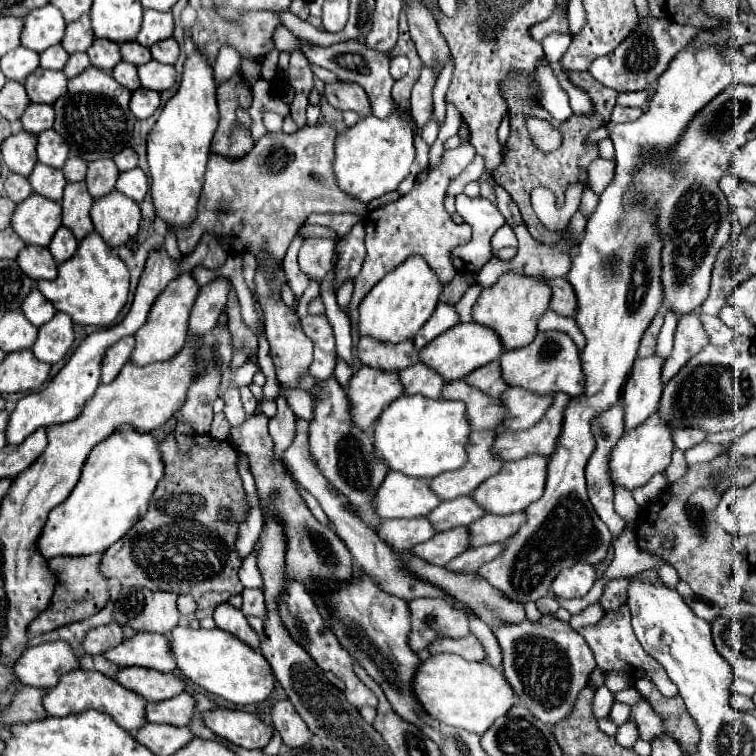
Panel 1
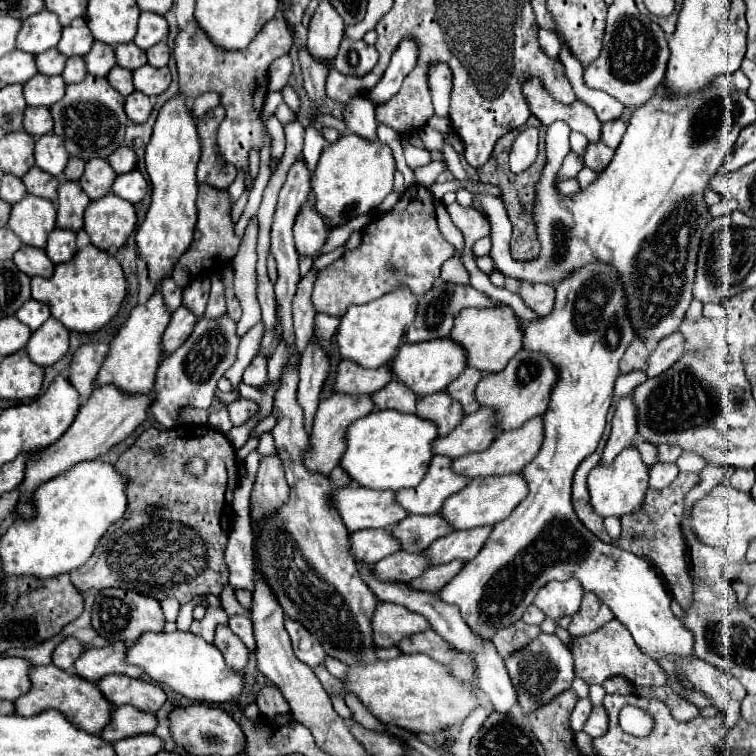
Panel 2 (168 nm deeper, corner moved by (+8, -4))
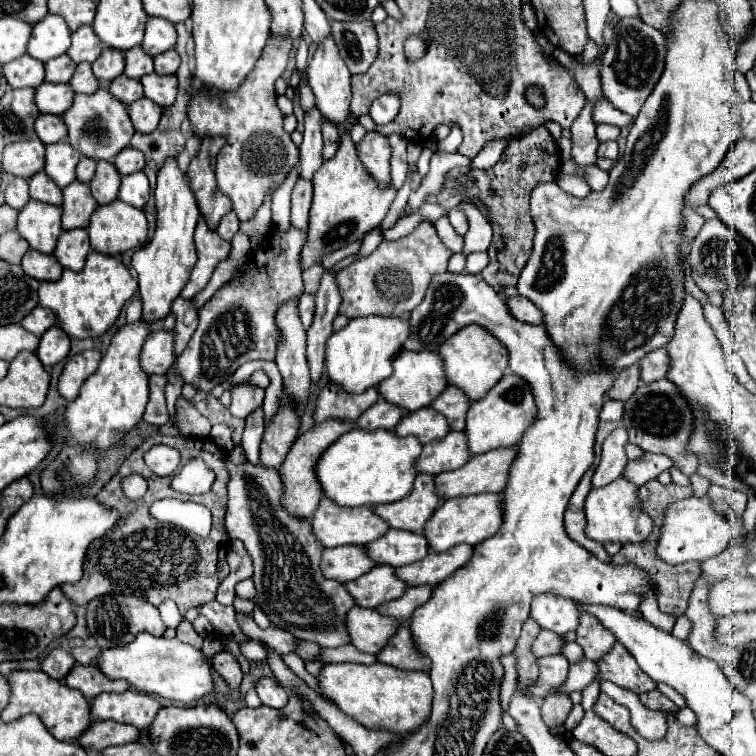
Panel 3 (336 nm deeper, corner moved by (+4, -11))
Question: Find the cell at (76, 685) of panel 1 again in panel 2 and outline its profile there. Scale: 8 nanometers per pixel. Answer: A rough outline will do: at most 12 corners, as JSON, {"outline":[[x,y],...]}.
{"outline":[[33,667],[17,715],[57,709],[89,733],[101,733],[113,703],[87,679]]}

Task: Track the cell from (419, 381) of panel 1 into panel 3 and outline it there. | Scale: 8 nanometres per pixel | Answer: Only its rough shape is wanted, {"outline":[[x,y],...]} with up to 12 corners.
{"outline":[[377,400],[359,420],[361,430],[393,430],[405,412]]}

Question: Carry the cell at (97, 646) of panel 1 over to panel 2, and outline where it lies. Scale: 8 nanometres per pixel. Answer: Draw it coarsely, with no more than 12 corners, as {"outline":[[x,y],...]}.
{"outline":[[69,637],[55,649],[53,665],[73,671],[85,643]]}

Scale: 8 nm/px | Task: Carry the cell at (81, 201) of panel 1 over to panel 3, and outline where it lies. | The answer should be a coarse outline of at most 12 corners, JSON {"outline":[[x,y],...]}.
{"outline":[[89,184],[63,190],[63,230],[87,228],[97,202]]}

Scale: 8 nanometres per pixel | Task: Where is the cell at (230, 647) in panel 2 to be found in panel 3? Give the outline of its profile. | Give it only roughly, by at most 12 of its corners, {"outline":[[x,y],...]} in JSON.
{"outline":[[227,650],[215,654],[215,672],[231,690],[239,690],[243,672]]}

